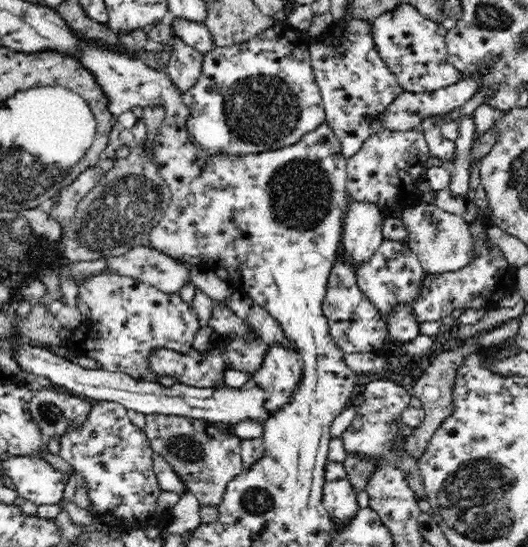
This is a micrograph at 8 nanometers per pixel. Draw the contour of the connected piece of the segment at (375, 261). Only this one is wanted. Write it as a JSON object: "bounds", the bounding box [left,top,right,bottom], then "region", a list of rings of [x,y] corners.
{"bounds":[355,240,424,322],"region":[[[384,240],[376,253],[355,269],[359,288],[375,303],[384,322],[389,321],[393,306],[404,304],[412,306],[419,293],[424,271],[418,258],[403,241]]]}

